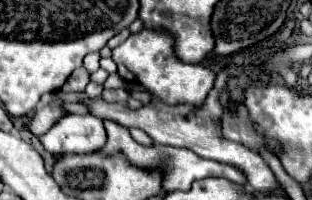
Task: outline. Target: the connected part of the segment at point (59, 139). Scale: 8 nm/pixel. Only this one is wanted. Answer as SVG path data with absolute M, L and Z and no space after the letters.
M64 115L42 137L42 147L52 155L100 151L106 143L102 121L92 115Z

